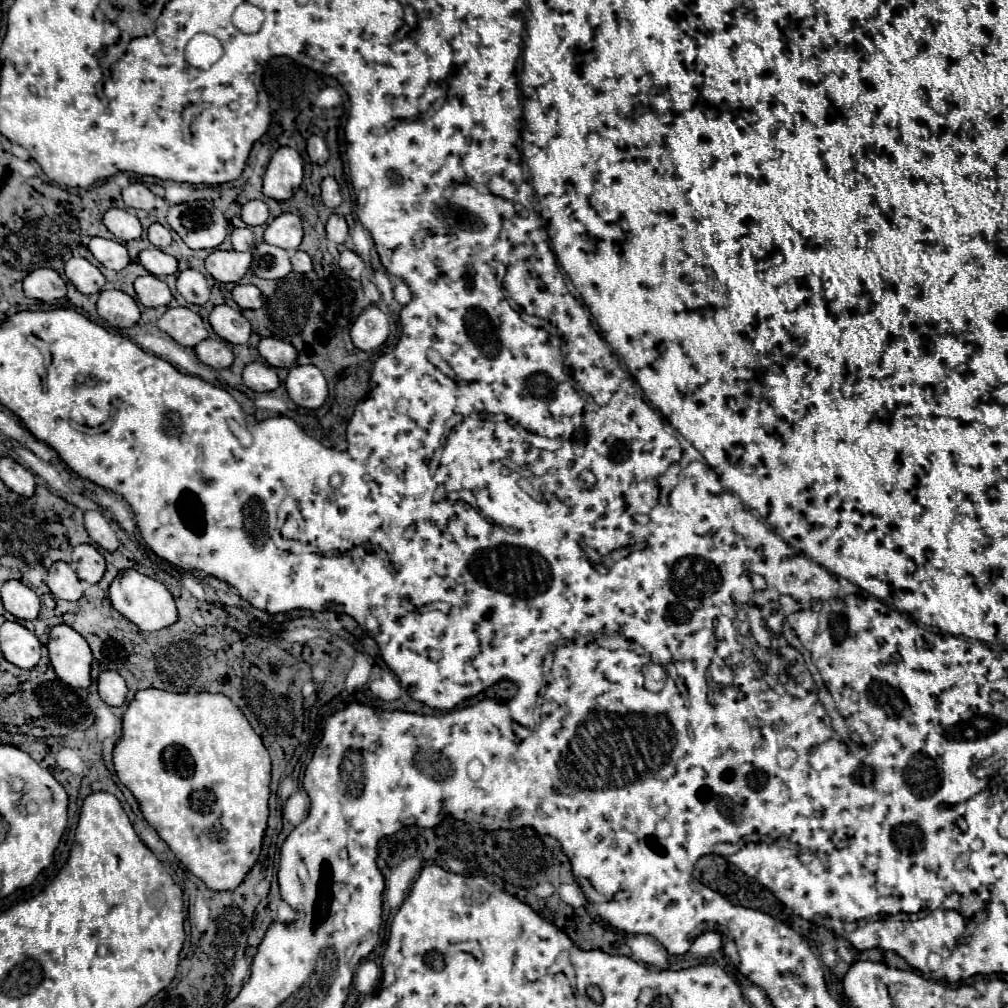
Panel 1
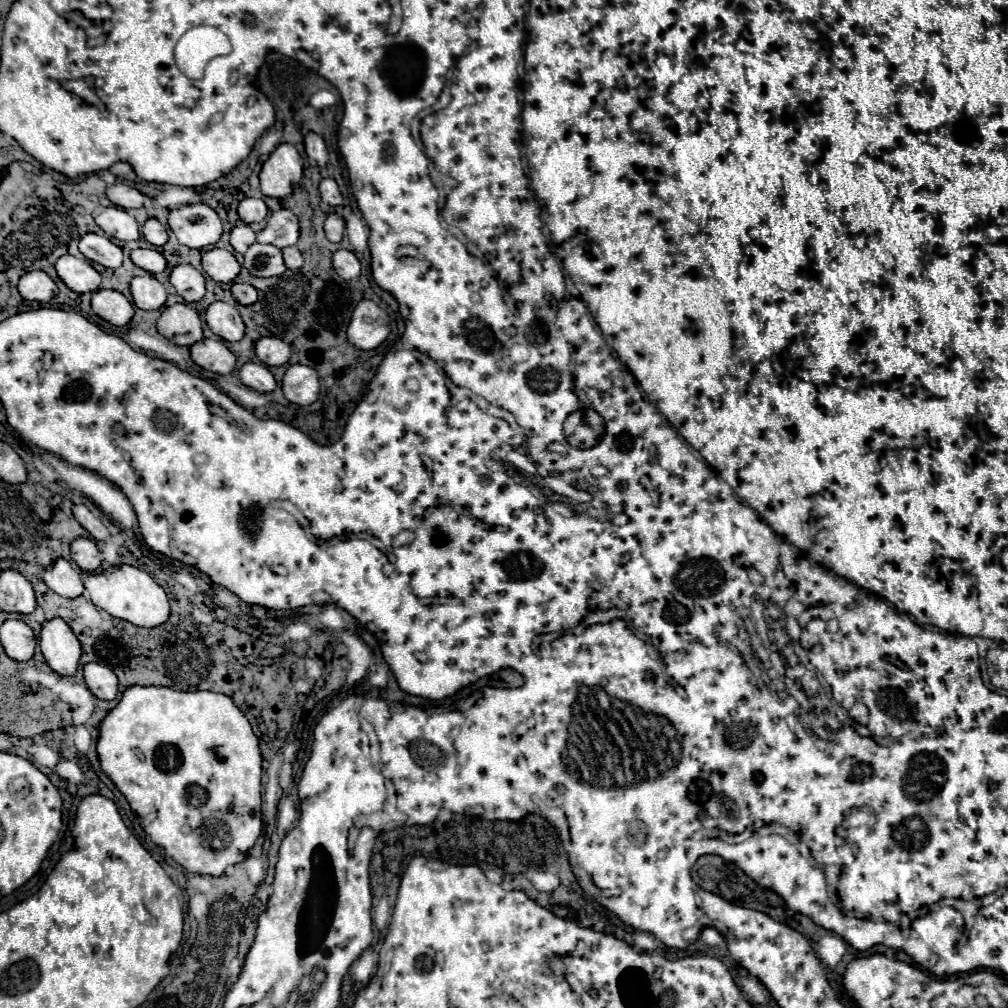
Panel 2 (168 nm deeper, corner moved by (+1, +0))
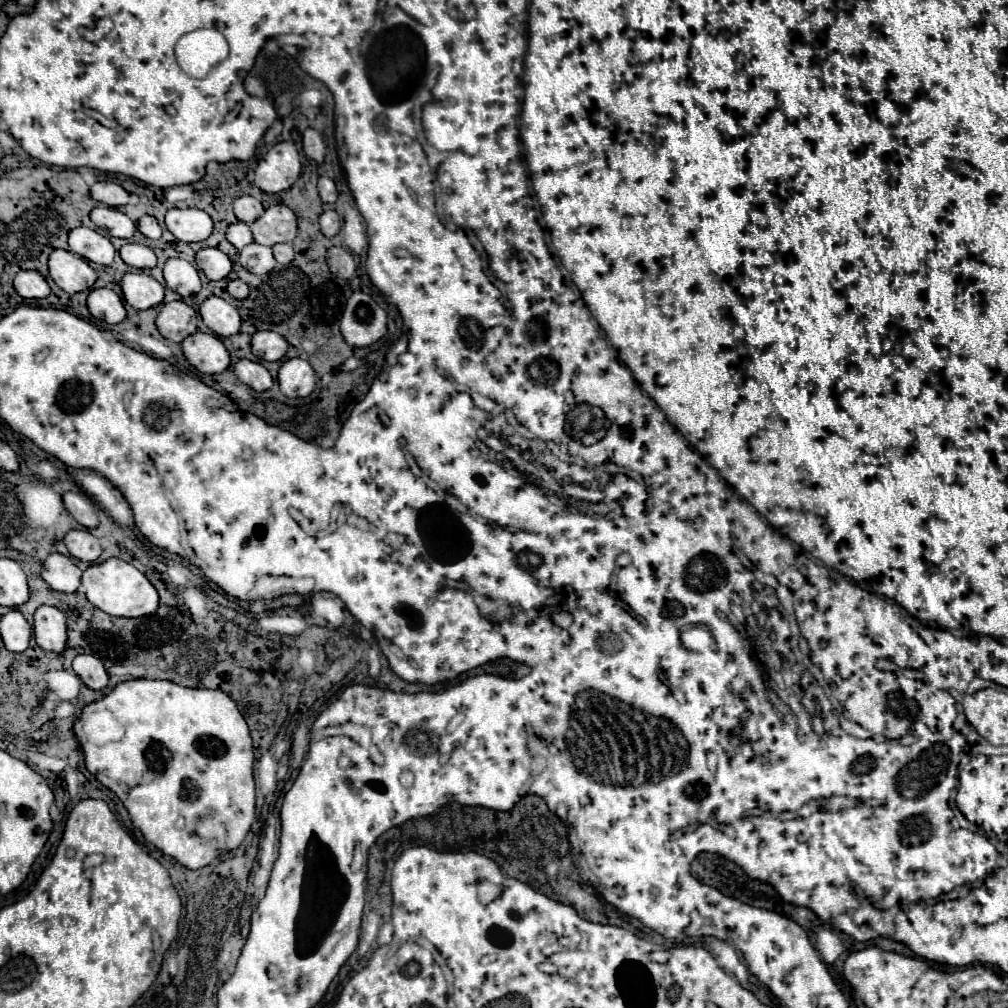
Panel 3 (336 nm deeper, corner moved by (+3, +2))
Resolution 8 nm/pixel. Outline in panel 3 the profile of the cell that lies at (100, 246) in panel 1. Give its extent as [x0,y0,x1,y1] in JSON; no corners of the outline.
[68,227,116,265]

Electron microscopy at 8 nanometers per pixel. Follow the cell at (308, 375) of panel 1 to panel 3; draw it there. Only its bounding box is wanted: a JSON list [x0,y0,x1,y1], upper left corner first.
[278,357,316,397]

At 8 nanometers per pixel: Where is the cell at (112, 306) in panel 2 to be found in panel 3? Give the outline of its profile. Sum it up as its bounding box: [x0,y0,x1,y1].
[86,289,126,325]

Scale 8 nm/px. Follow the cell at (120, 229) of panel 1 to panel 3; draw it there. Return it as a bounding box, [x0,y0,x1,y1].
[90,205,136,239]

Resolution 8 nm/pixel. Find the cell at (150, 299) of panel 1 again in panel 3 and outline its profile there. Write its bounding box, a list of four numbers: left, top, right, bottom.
[120,273,164,309]

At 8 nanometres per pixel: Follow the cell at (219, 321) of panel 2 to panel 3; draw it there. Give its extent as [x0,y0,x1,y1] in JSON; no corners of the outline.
[200,297,240,337]

